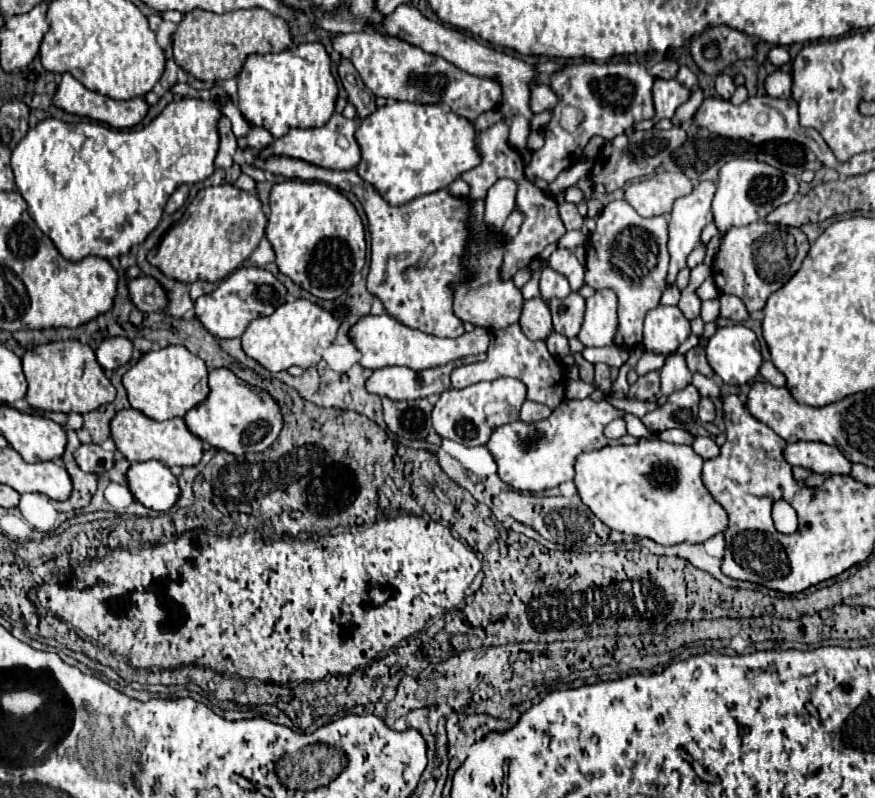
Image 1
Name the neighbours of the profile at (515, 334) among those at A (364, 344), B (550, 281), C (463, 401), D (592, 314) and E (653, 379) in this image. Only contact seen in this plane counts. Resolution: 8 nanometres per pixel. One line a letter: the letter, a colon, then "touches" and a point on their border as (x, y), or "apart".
A: touches (488, 343)
B: apart
C: touches (493, 380)
D: apart
E: apart

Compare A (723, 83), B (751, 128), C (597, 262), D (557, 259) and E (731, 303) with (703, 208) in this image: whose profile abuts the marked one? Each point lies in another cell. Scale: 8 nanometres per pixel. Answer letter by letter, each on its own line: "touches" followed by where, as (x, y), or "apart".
A: apart
B: apart
C: touches (667, 251)
D: apart
E: apart

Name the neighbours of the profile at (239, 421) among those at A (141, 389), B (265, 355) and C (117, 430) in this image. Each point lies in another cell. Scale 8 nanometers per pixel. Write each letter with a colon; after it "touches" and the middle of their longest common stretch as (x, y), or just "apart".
A: touches (204, 399)
B: apart
C: touches (190, 431)

